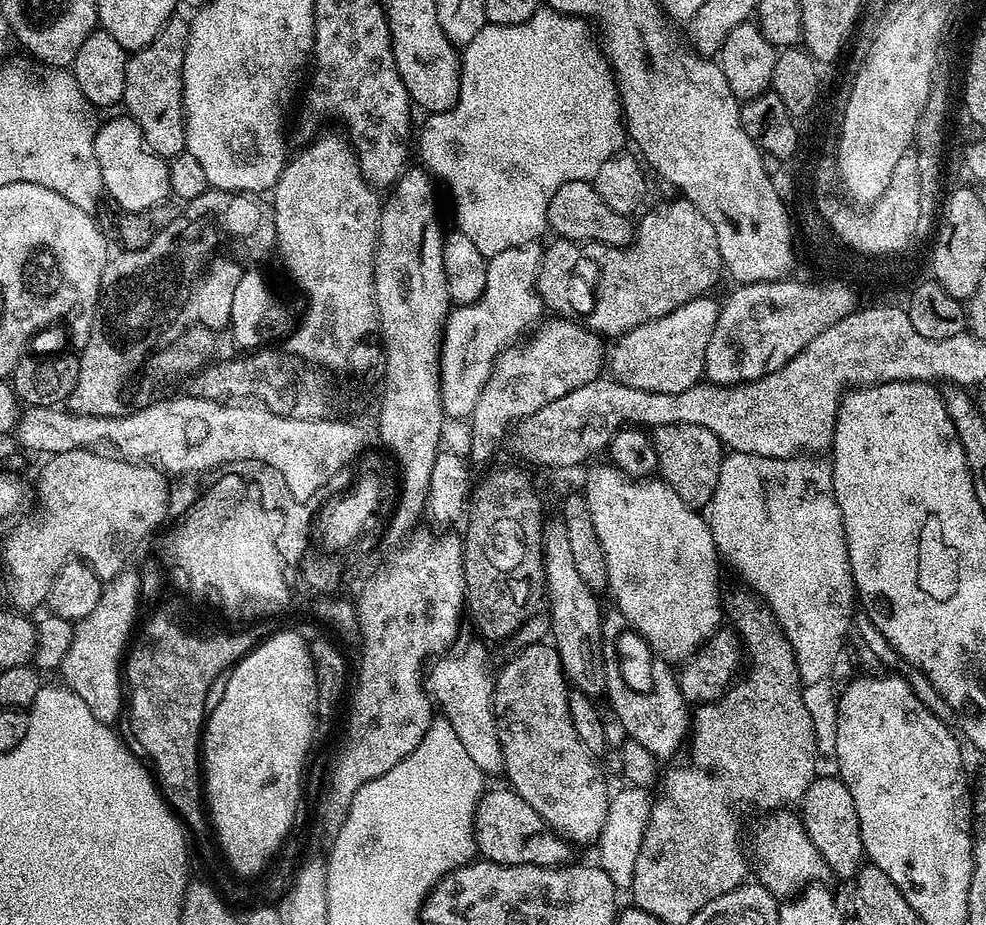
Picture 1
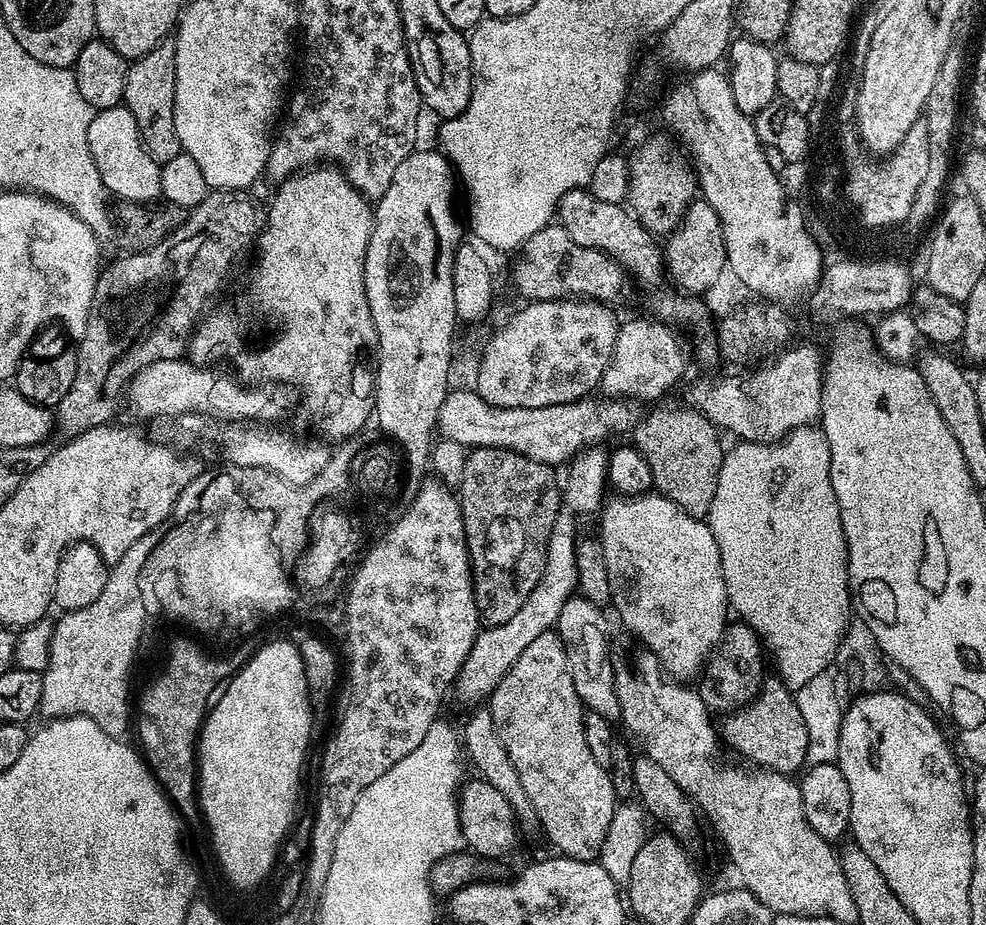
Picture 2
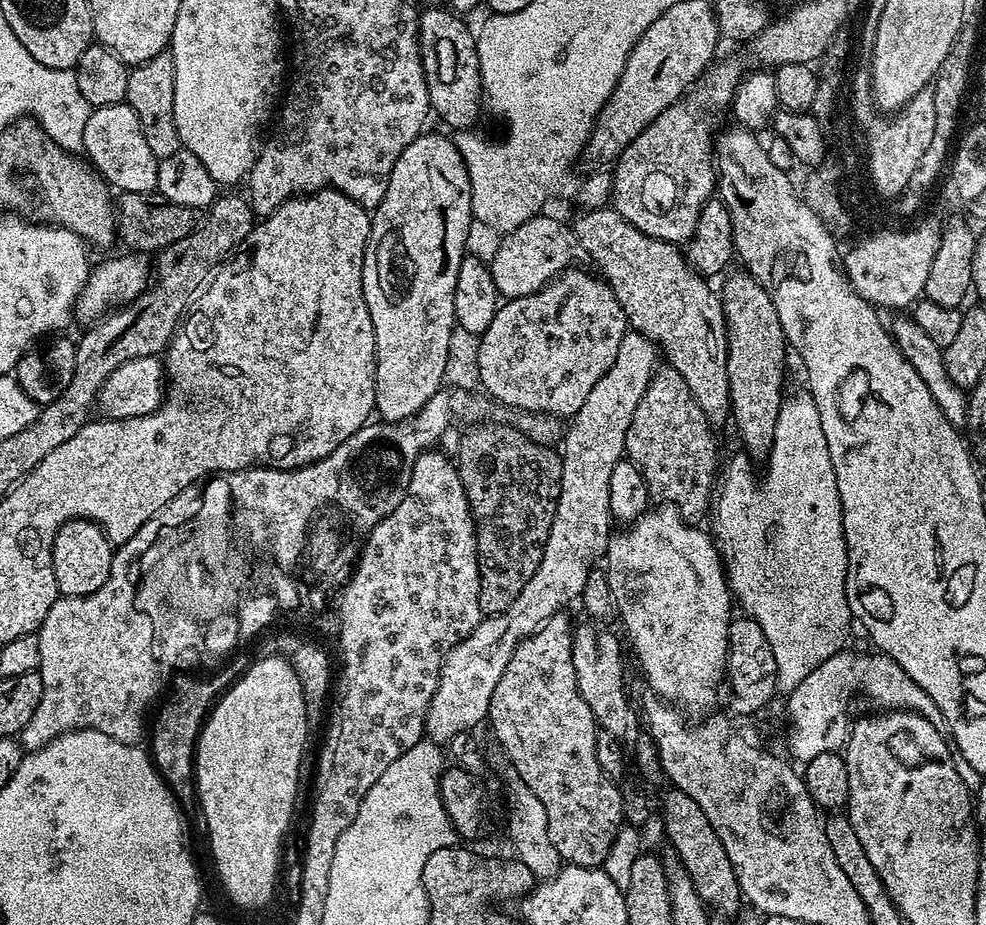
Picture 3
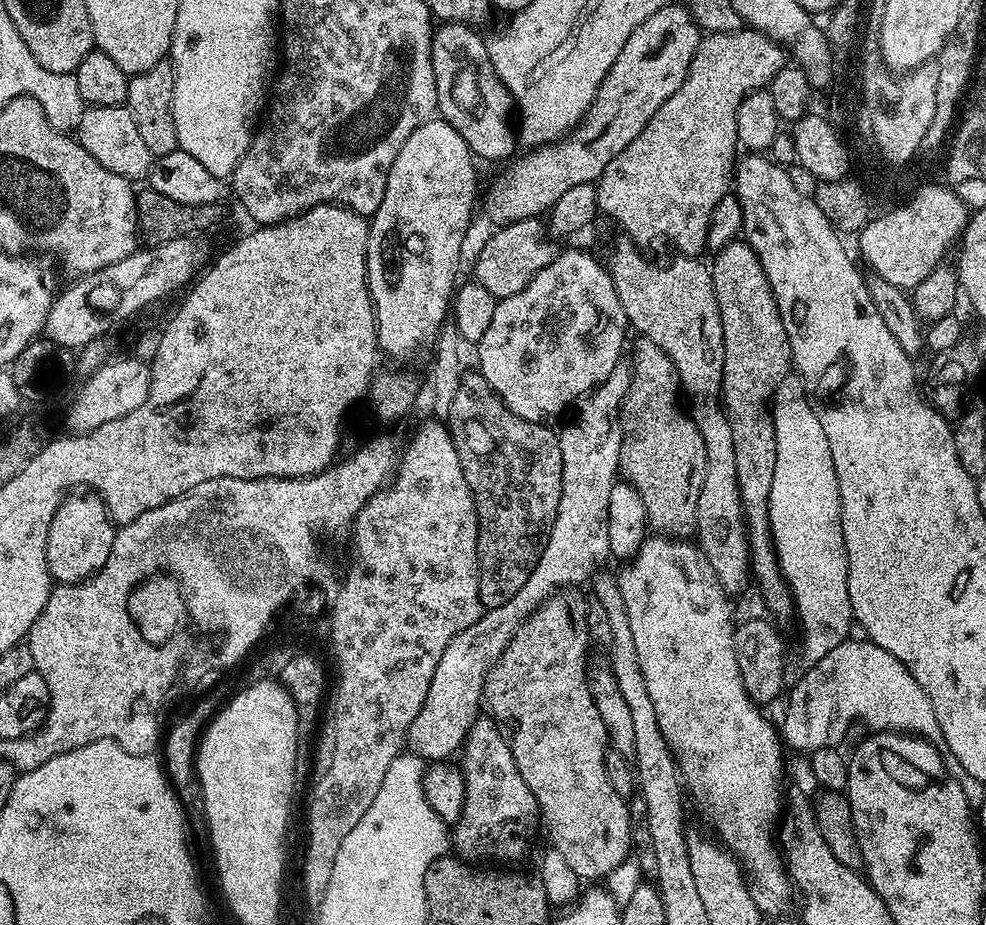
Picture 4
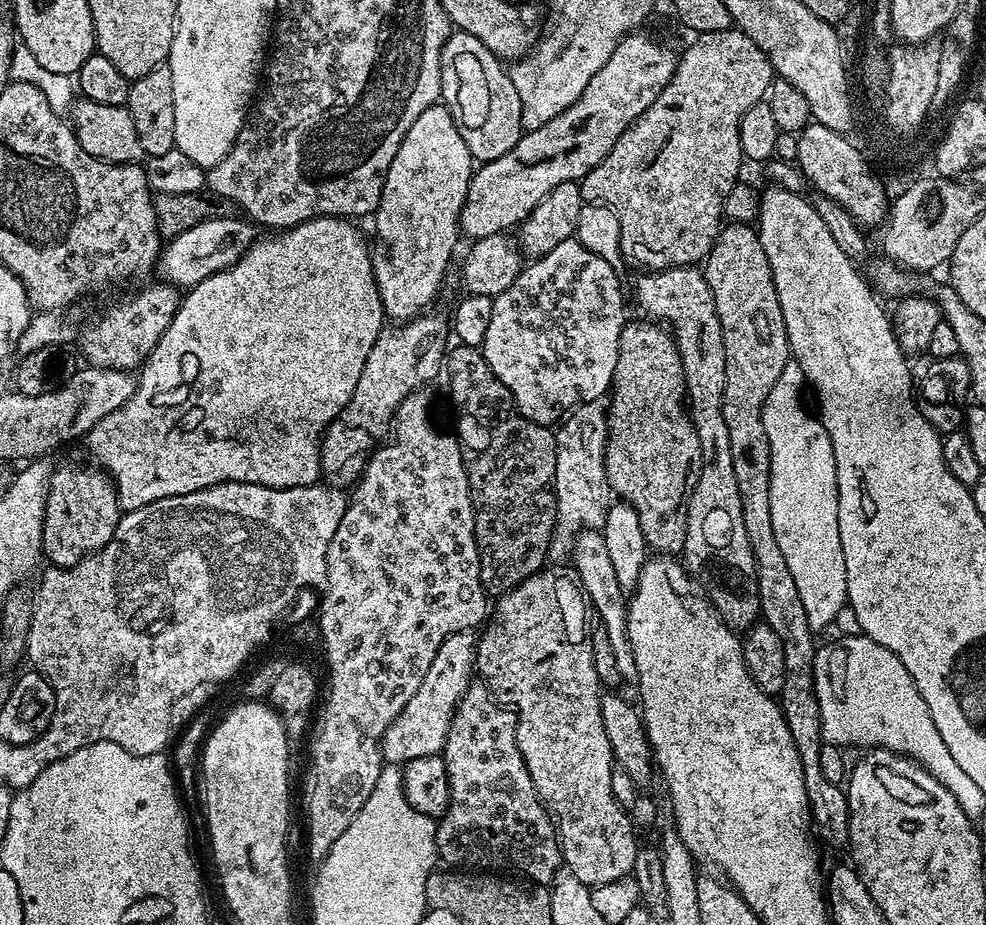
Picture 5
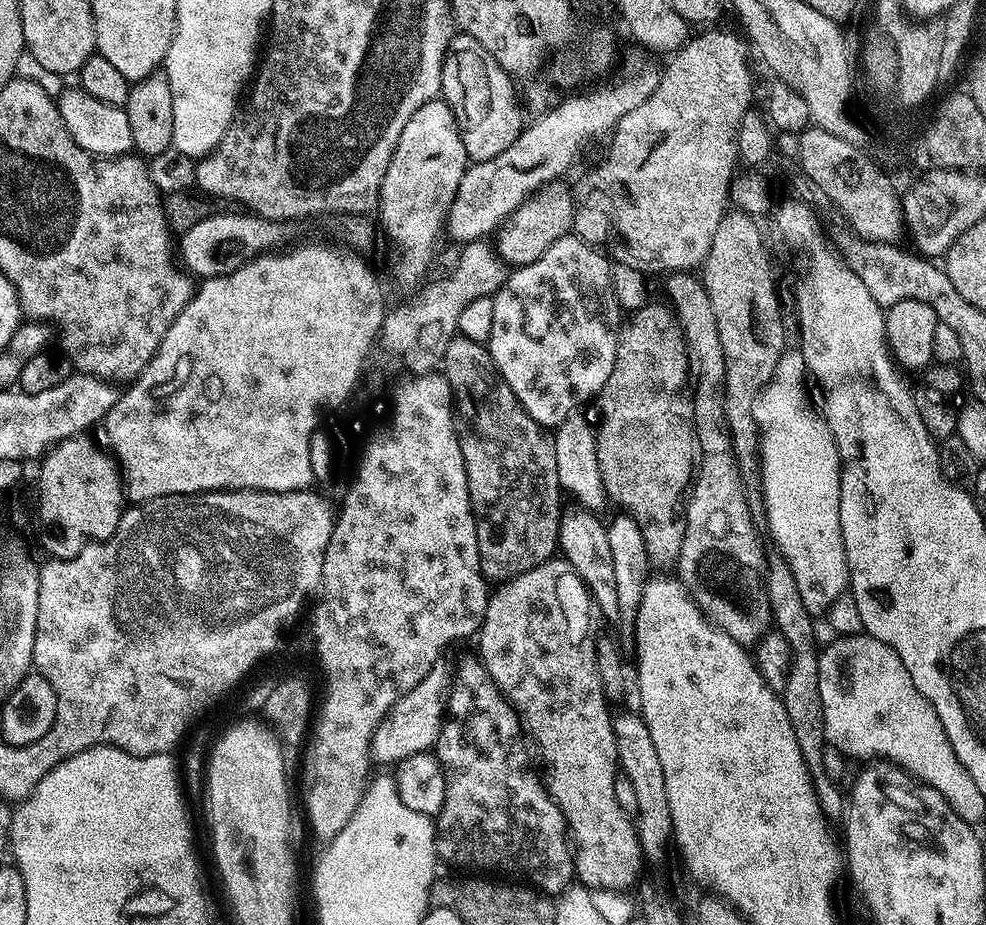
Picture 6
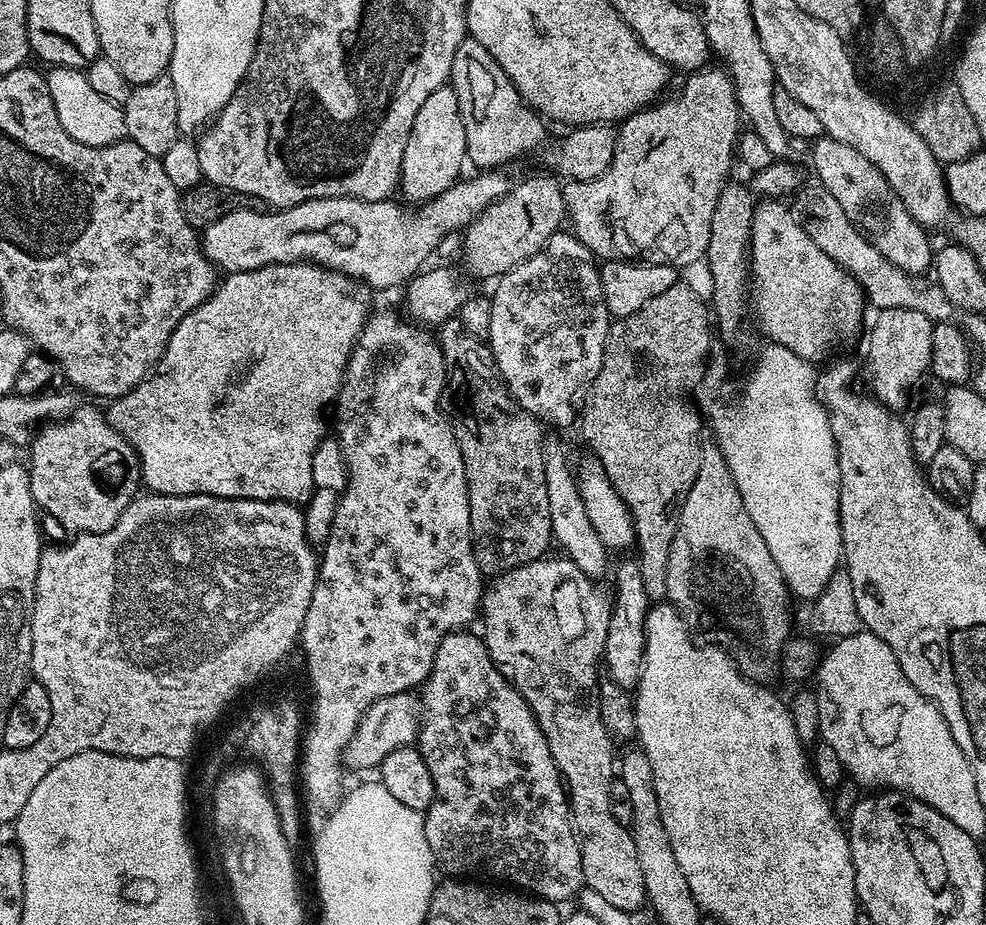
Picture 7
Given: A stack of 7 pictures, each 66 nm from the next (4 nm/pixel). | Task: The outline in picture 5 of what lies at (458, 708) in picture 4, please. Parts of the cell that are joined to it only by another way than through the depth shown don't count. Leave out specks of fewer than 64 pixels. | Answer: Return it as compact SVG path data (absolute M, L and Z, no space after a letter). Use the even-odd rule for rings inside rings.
M565 419L555 429L556 518L558 521L558 531L553 535L550 549L550 556L553 561L555 559L560 560L563 556L565 558L571 553L574 533L581 526L588 530L603 529L608 506L614 500L614 493L608 486L606 462L604 461L606 446L608 445L607 423L603 419L572 419ZM472 630L455 632L446 638L446 642L442 642L434 654L434 662L430 662L430 670L426 670L422 686L418 686L414 698L406 702L398 718L394 718L380 740L380 751L389 765L403 766L414 758L439 756L443 753L448 733L452 731L452 721L457 719L461 707L460 699L465 699L468 685L474 680L477 645L477 633Z

